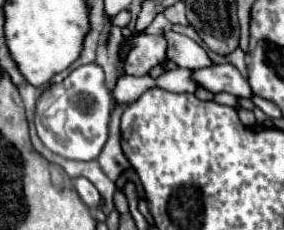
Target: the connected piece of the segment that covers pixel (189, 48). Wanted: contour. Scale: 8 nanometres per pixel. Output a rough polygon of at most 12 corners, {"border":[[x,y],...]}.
{"border":[[176,34],[168,40],[168,60],[200,70],[212,66],[208,52],[194,40]]}

